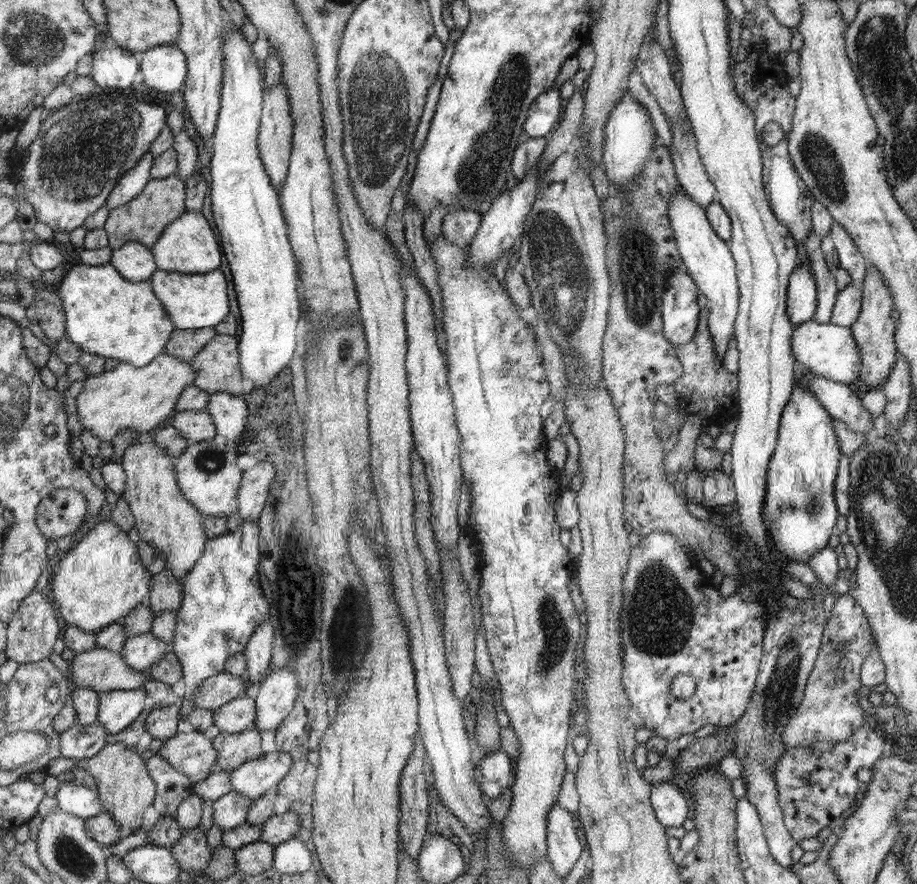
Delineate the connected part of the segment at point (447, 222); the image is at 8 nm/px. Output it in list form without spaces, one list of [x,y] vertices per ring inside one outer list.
[[[457,208],[443,218],[442,235],[448,239],[448,243],[454,243],[456,247],[466,247],[476,236],[482,218],[483,215],[475,210]]]

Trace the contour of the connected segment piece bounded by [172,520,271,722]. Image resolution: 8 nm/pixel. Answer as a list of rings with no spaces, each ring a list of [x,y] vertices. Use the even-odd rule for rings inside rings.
[[[242,521],[237,527],[236,530],[229,532],[228,534],[208,539],[206,548],[204,549],[203,556],[199,558],[198,564],[192,567],[190,573],[186,577],[182,578],[183,585],[183,602],[180,605],[180,608],[175,611],[176,613],[176,626],[173,634],[173,647],[172,651],[175,655],[179,657],[181,662],[181,667],[183,670],[184,682],[186,685],[185,693],[182,698],[182,706],[180,708],[179,714],[181,715],[181,721],[186,721],[186,714],[190,714],[192,710],[196,708],[195,704],[195,694],[197,690],[202,686],[203,682],[208,680],[210,677],[214,677],[217,674],[224,673],[227,664],[227,658],[234,656],[236,653],[242,653],[243,650],[248,645],[248,642],[251,640],[256,628],[262,621],[268,621],[271,618],[270,611],[270,598],[268,598],[263,591],[262,585],[260,584],[261,572],[259,571],[259,564],[262,560],[262,551],[259,547],[260,535],[259,535],[259,526],[254,521]],[[226,634],[230,634],[230,639],[226,639]]]

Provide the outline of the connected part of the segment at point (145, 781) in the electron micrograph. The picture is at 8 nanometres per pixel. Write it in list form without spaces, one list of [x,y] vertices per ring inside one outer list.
[[[124,743],[106,744],[94,757],[85,760],[56,758],[48,767],[50,775],[57,777],[61,773],[70,774],[76,767],[86,770],[96,780],[96,791],[103,803],[104,812],[111,814],[117,825],[128,826],[130,832],[140,830],[142,816],[146,806],[155,802],[156,784],[151,772],[147,770],[147,755],[137,754],[134,748],[128,748]]]

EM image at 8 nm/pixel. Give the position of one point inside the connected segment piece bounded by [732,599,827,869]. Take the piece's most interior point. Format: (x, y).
(791, 644)

